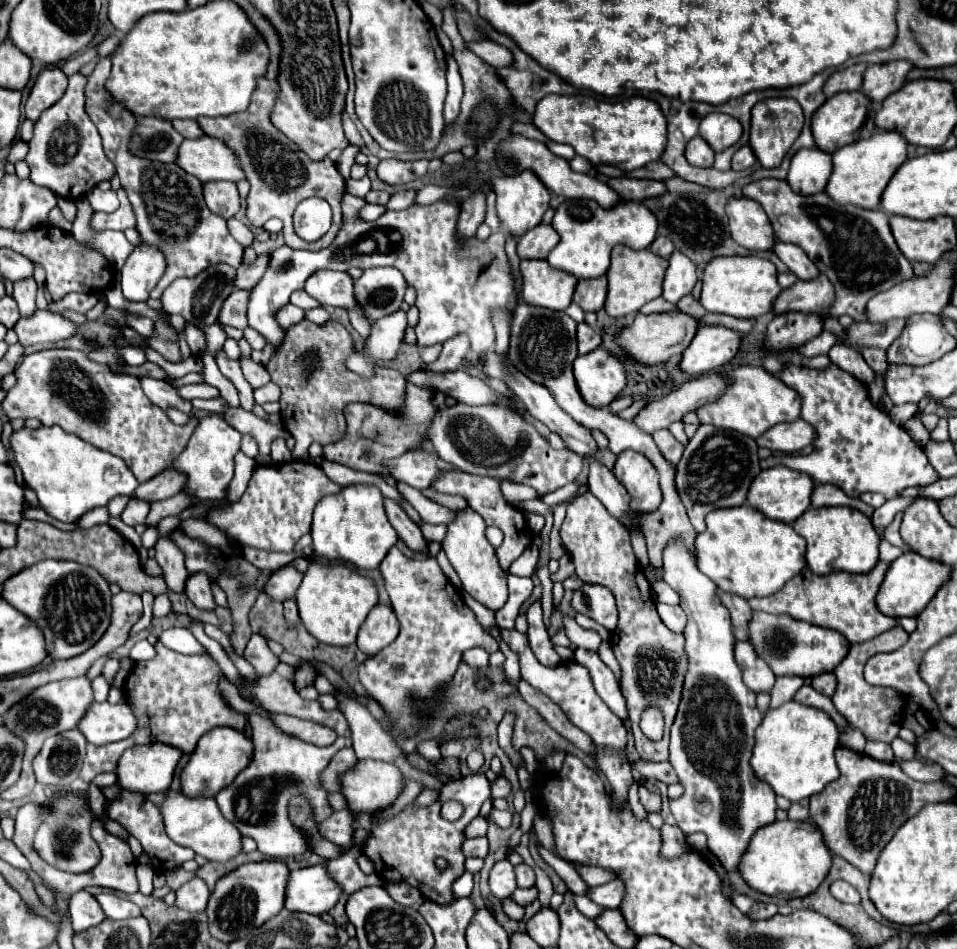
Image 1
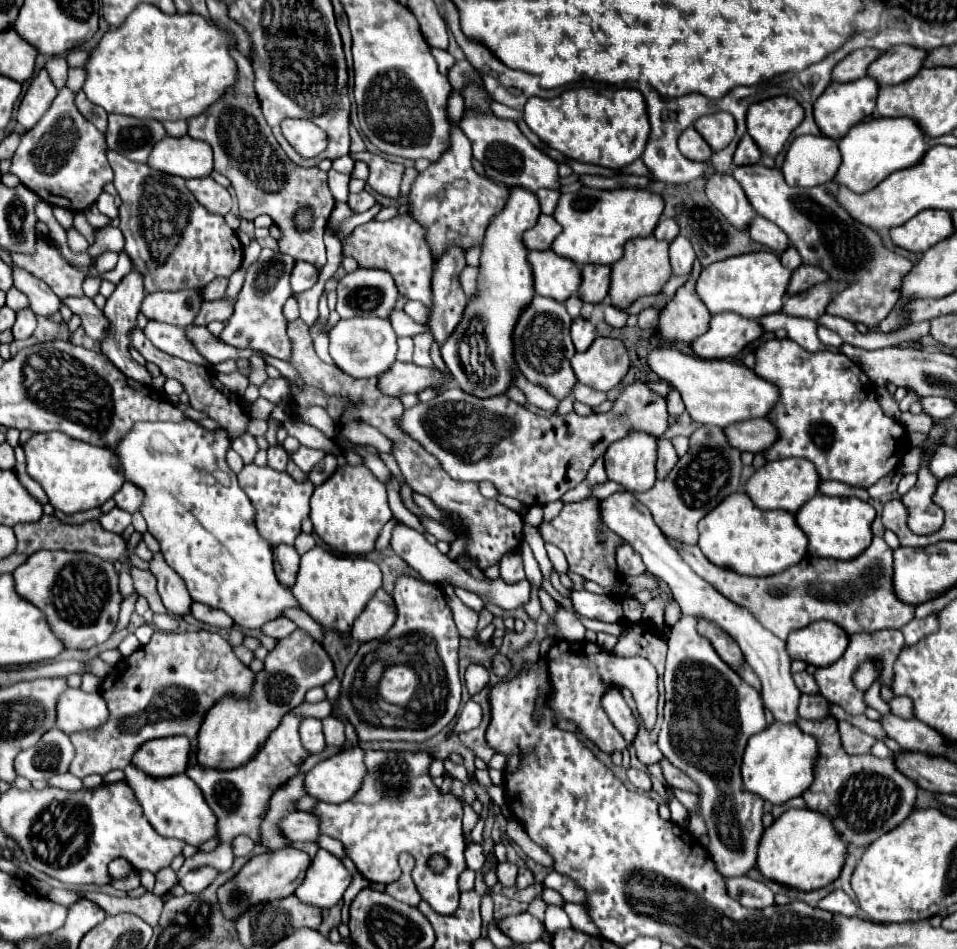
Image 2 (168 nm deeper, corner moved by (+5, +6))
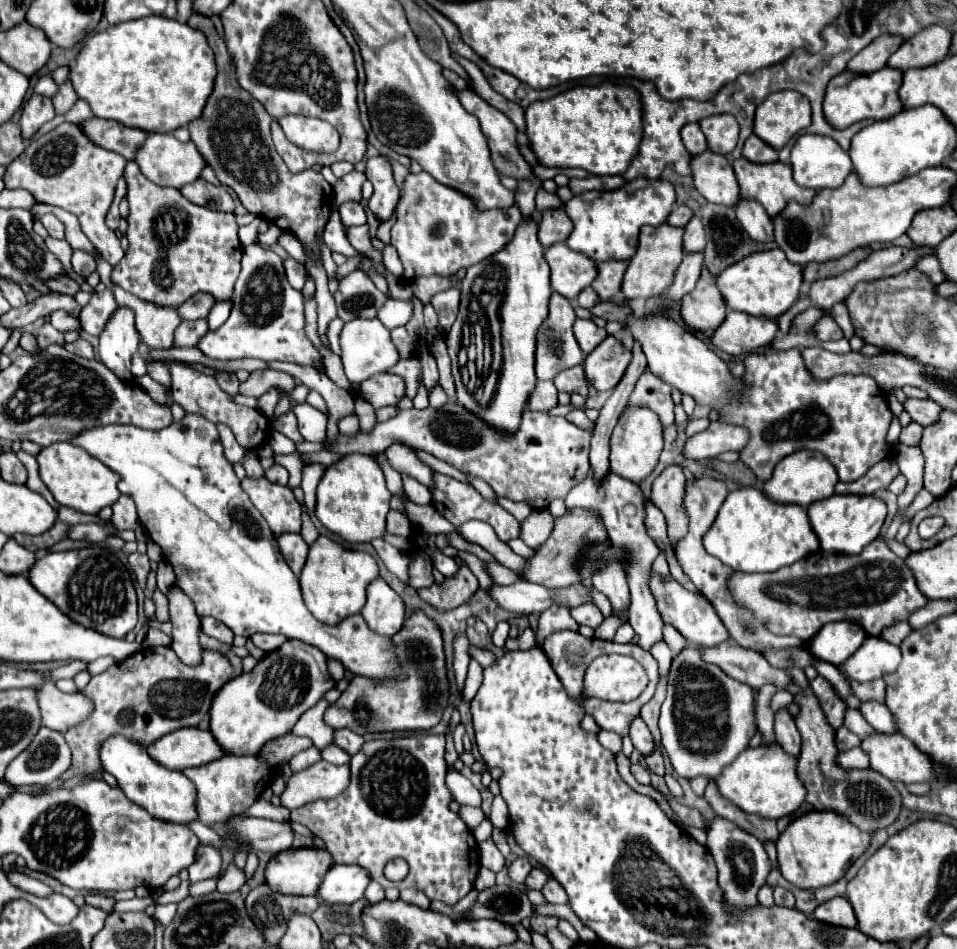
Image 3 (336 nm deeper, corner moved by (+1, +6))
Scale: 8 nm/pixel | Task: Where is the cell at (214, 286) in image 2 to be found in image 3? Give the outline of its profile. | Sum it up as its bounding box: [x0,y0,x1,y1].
[177,293,215,321]

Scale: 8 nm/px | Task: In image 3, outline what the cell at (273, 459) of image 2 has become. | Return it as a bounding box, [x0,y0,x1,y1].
[265,463,289,485]

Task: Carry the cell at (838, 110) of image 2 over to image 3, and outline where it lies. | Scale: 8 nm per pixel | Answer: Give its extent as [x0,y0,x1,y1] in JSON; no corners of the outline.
[823,67,903,129]

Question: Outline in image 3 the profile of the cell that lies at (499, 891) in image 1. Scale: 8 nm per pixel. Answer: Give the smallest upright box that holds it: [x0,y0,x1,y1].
[507,857,531,885]

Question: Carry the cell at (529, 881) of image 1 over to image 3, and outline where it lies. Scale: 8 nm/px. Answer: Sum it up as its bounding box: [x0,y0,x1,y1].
[525,867,549,889]

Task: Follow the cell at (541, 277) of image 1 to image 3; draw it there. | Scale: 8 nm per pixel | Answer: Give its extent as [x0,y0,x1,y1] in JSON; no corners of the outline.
[545,243,597,299]

